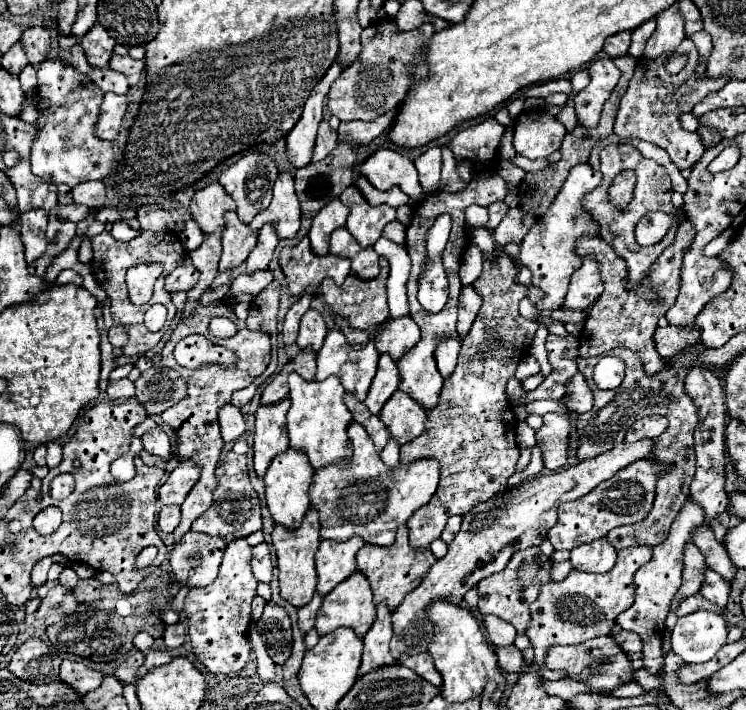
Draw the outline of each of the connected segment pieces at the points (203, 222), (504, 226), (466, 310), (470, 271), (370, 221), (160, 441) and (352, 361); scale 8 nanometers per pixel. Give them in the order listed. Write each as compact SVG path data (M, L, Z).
M214 178L202 190L196 190L190 200L192 216L196 218L202 232L216 232L220 234L224 228L224 212L236 210L236 202L220 188L220 182Z
M510 208L508 214L498 224L498 228L494 228L496 244L504 246L508 242L522 242L522 238L528 234L528 230L534 222L536 222L536 218L524 214L520 208Z
M462 286L462 292L460 292L460 304L458 304L458 334L460 338L464 338L478 314L482 306L482 298L478 294L478 290L474 286Z
M470 244L460 266L460 280L462 284L472 284L480 274L482 274L482 252L476 244Z
M354 184L340 194L340 200L350 208L346 228L364 248L372 246L380 238L382 228L396 218L396 208L388 204L372 206Z
M158 426L154 430L150 430L148 434L142 436L142 444L144 448L154 454L154 456L160 456L164 460L170 460L174 454L172 454L172 444L170 444L170 438L166 436L166 432Z
M328 330L326 338L324 338L324 344L318 352L318 372L316 372L316 380L324 380L328 378L330 374L336 374L340 380L342 380L342 386L352 392L358 400L364 400L366 398L366 392L370 388L370 382L376 374L376 366L378 366L378 350L374 348L374 342L368 342L366 348L362 350L354 350L348 342L346 342L346 336L342 330Z

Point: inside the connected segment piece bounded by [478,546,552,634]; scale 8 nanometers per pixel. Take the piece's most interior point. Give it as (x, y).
(508, 594)

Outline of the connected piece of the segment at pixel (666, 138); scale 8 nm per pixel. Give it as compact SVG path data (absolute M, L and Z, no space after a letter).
M684 38L680 42L680 46L674 50L674 54L684 54L688 58L684 70L678 74L670 74L666 70L664 64L666 64L668 56L638 62L636 72L630 80L626 94L622 96L622 102L620 102L616 120L614 120L614 134L618 134L624 140L640 138L640 140L646 140L646 142L652 142L652 144L664 148L668 152L668 156L672 158L672 162L680 170L684 170L684 168L692 168L702 158L702 154L706 152L706 146L704 146L704 142L700 142L700 134L682 130L678 116L682 116L684 112L690 112L694 108L694 104L700 102L706 94L720 90L728 82L728 78L708 80L706 76L696 78L692 74L696 62L698 62L698 52L690 38Z

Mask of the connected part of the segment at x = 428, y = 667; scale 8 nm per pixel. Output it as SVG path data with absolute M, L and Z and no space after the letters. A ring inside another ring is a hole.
M428 652L416 654L416 656L402 654L402 656L400 656L400 662L402 662L404 666L408 666L410 670L414 670L416 674L420 674L426 682L432 682L434 686L440 686L442 678L434 678L434 662L432 662L432 656L430 656Z

